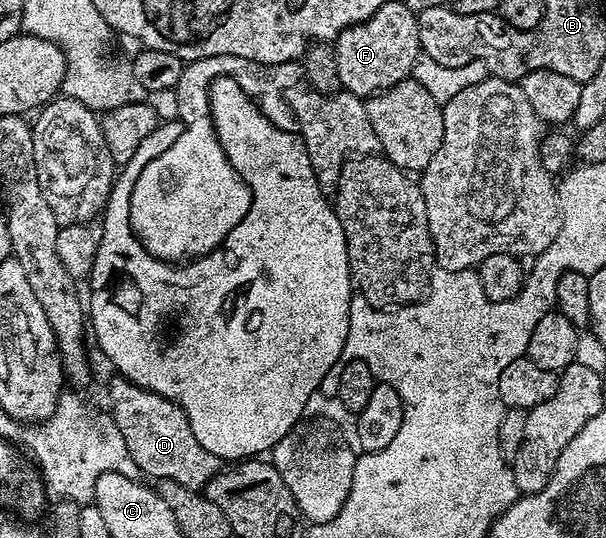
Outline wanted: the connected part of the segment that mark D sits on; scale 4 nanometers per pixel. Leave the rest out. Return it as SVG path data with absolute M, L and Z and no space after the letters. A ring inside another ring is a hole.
M123 377L113 378L108 387L108 399L112 402L111 422L122 433L122 441L126 441L126 449L136 463L137 472L153 475L153 480L169 479L178 481L178 485L186 485L186 489L200 491L222 470L222 461L210 449L202 449L198 445L198 437L194 437L194 429L190 429L190 421L186 413L174 401L162 397L145 387L139 387Z

